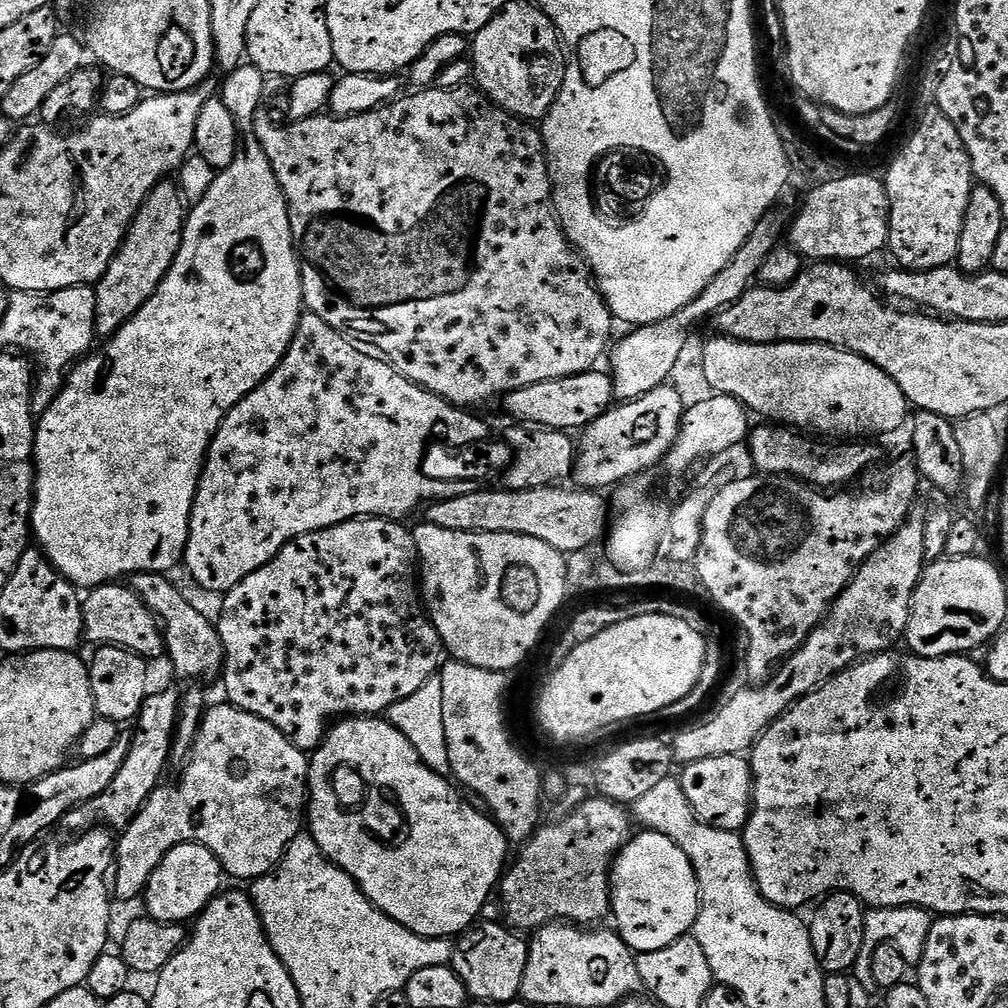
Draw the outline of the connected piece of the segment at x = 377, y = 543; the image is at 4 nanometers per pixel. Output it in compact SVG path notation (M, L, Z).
M361 518L347 520L333 528L308 532L286 544L270 563L254 570L254 574L238 582L238 586L234 586L223 597L224 605L220 608L218 627L224 647L222 681L224 680L224 692L228 695L225 696L227 703L270 722L291 744L301 748L305 754L311 754L324 741L333 722L357 716L379 717L387 713L388 708L394 706L394 702L402 702L402 698L410 698L414 690L422 690L428 679L439 673L446 649L422 603L422 592L418 587L416 537L400 524L403 523L392 518Z

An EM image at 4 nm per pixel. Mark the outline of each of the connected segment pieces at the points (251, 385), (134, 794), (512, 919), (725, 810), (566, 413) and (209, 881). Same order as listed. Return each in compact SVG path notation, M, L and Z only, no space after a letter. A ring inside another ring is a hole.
M246 62L229 73L225 80L222 93L224 105L233 115L235 129L239 132L233 161L228 168L217 171L216 181L210 186L210 190L206 190L203 198L191 205L184 221L182 246L166 278L162 278L158 290L154 290L152 297L142 306L142 310L138 310L138 314L134 314L134 318L127 320L110 337L105 343L108 344L105 348L97 347L72 365L72 372L58 398L54 398L54 402L50 402L50 410L46 410L46 414L38 418L36 441L32 451L36 470L36 490L32 501L30 532L35 543L42 549L44 557L80 590L91 590L124 578L120 576L131 578L138 572L168 574L175 564L179 565L183 561L192 517L192 503L200 485L204 460L208 457L208 447L212 445L212 439L215 438L226 414L234 410L234 406L238 406L238 402L242 402L246 394L254 391L276 369L278 362L282 362L294 338L301 315L305 311L300 260L296 256L296 243L290 230L288 203L282 186L274 174L274 166L270 166L270 158L266 158L266 150L262 150L256 137L255 120L261 111L260 106L266 92L265 73L250 62Z
M172 688L166 689L165 692L153 691L149 695L144 705L140 707L140 715L138 717L140 729L133 736L130 736L126 762L122 762L122 770L118 770L118 778L114 778L114 782L110 782L110 786L106 786L106 790L102 790L102 794L98 794L98 798L94 798L85 804L80 804L74 810L67 812L62 821L63 827L68 827L72 834L91 832L93 828L101 826L109 830L123 830L127 828L128 823L140 813L142 806L150 798L153 790L161 787L163 780L160 779L164 776L164 767L169 767L170 764L172 738L176 735L176 721L180 718L180 697L181 693L179 691L175 692Z
M603 798L585 799L561 820L553 824L541 823L536 832L524 841L520 852L515 853L510 867L500 878L498 900L504 903L503 919L513 929L535 930L553 922L571 922L577 926L592 926L610 912L610 873L617 852L628 843L634 832L634 820L629 809L622 804Z
M743 755L702 758L702 762L683 765L681 772L684 773L679 773L680 785L700 823L709 824L718 830L743 833L752 816L752 765Z
M593 370L590 372L580 372L577 376L567 376L566 378L554 378L553 380L543 380L534 382L530 386L516 388L503 397L502 403L510 415L524 426L535 426L538 428L552 428L556 432L571 433L572 428L582 430L590 422L594 422L603 412L607 412L613 407L614 397L612 394L612 378L607 371Z
M179 844L169 850L158 862L154 874L150 874L148 885L142 893L142 901L148 907L147 915L157 922L184 924L195 921L204 907L222 891L220 879L226 873L218 858L201 844Z

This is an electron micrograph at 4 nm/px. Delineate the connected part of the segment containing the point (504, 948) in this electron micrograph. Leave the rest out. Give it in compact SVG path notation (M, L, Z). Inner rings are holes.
M477 922L455 937L452 945L450 967L456 971L458 978L462 978L472 1000L510 1002L519 997L530 944L527 939L520 937L523 935L517 934L503 923L500 924Z

